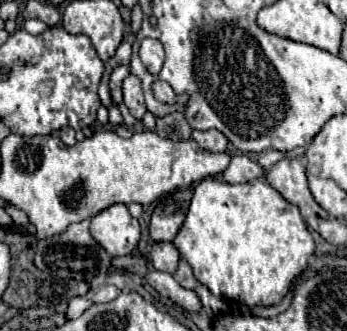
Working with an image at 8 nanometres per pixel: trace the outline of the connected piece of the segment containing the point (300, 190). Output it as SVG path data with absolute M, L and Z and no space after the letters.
M283 158L275 166L267 170L265 180L291 204L303 206L307 204L317 216L329 218L329 214L313 200L309 188L307 188L307 176L305 176L305 164L297 158Z

